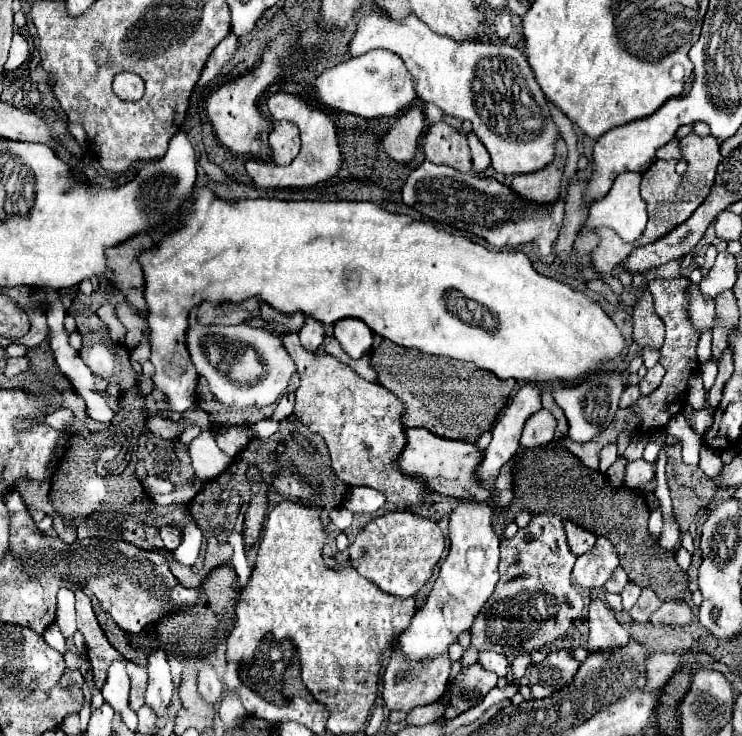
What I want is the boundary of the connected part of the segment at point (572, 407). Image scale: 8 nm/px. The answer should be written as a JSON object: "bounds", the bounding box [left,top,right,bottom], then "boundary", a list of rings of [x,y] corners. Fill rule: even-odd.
{"bounds":[552,374,624,442],"boundary":[[[592,374],[588,376],[578,388],[560,388],[552,390],[554,400],[564,410],[568,420],[568,438],[574,442],[590,442],[598,432],[602,432],[606,426],[610,426],[614,412],[618,410],[618,398],[624,390],[624,378],[622,374]]]}

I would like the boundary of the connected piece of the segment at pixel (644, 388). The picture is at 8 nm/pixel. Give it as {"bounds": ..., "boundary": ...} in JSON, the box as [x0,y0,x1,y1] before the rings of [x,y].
{"bounds":[640,364,664,396],"boundary":[[[656,364],[654,368],[650,368],[650,370],[646,372],[644,380],[640,382],[640,392],[642,392],[644,396],[648,396],[650,392],[654,392],[654,390],[658,388],[658,380],[662,380],[662,378],[664,378],[664,368],[662,368],[660,364]]]}

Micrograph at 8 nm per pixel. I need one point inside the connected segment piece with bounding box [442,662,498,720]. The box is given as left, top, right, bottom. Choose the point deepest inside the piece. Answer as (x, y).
(470, 686)

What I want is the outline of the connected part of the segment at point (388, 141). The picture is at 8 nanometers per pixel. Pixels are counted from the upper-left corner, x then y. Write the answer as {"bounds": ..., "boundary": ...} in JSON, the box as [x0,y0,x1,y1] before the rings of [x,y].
{"bounds":[382,106,426,164],"boundary":[[[412,106],[402,116],[398,116],[398,120],[392,124],[388,134],[382,136],[386,154],[392,156],[396,162],[408,164],[420,146],[424,128],[426,128],[424,110],[418,106]]]}

